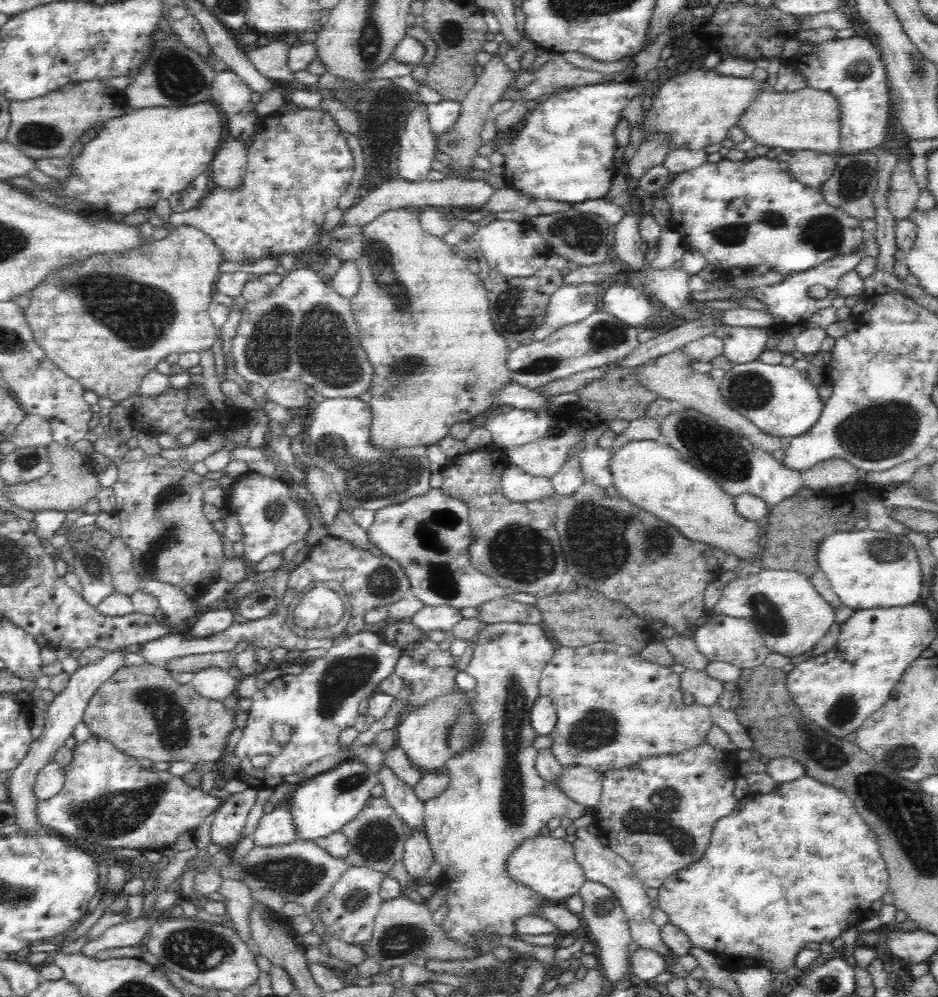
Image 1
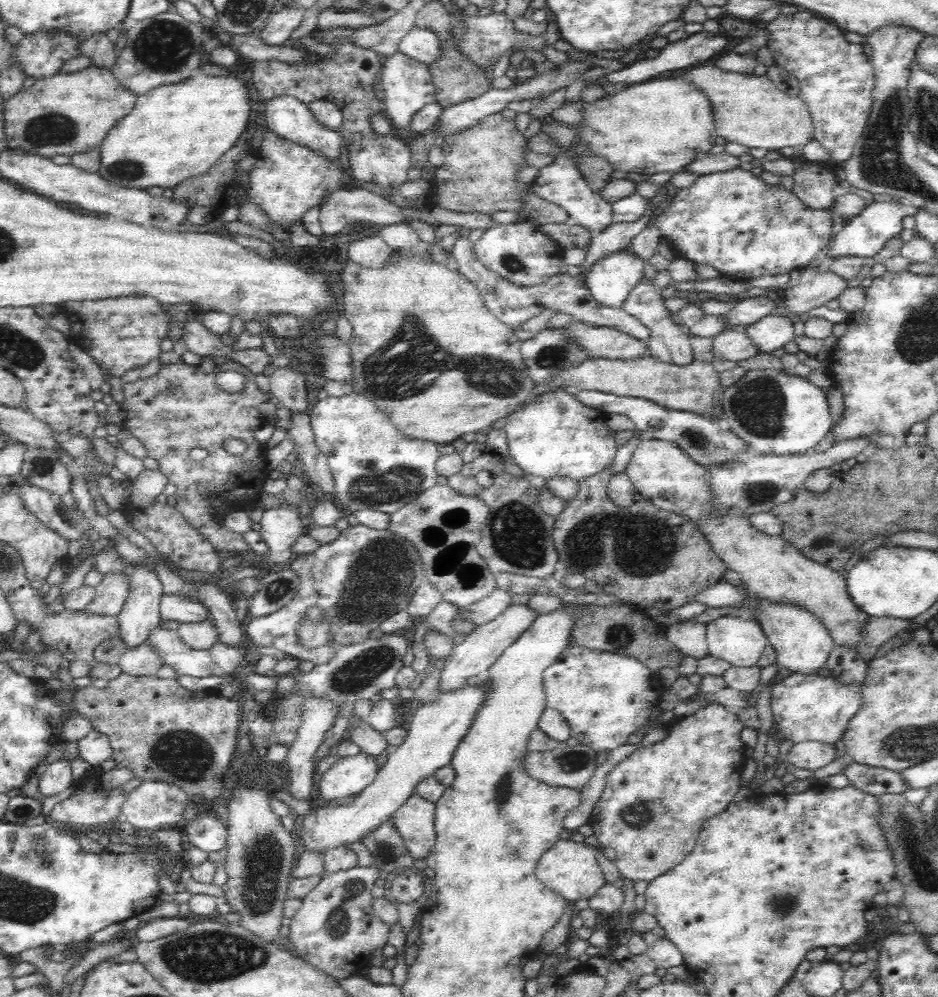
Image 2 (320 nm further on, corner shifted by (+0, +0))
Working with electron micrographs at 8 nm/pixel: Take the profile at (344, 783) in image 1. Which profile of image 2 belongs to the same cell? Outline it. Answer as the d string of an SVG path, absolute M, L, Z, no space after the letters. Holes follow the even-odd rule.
M362 750L354 756L340 758L320 780L320 802L323 806L334 806L328 805L329 799L356 796L375 782L379 770L377 758Z

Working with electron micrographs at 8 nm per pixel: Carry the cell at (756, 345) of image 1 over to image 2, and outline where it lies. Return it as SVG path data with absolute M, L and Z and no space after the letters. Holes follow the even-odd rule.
M778 314L766 316L744 330L762 353L783 348L795 338L794 324L790 318Z

